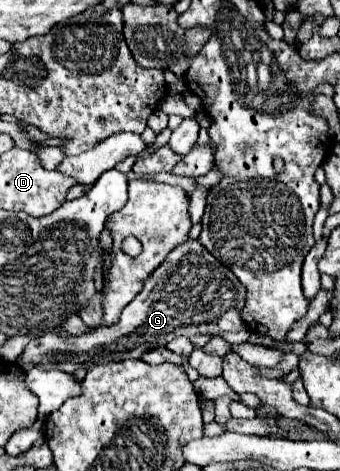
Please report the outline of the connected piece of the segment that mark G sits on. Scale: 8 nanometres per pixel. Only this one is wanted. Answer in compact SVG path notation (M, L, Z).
M187 239L165 257L165 263L161 263L153 275L149 275L137 297L123 309L117 323L81 335L69 335L65 329L45 333L29 341L21 361L41 369L75 373L79 367L91 369L91 365L111 363L111 359L141 359L149 349L165 347L171 339L181 335L193 337L197 333L211 333L221 335L233 345L247 343L251 331L239 315L243 305L245 287L237 277L197 239Z

